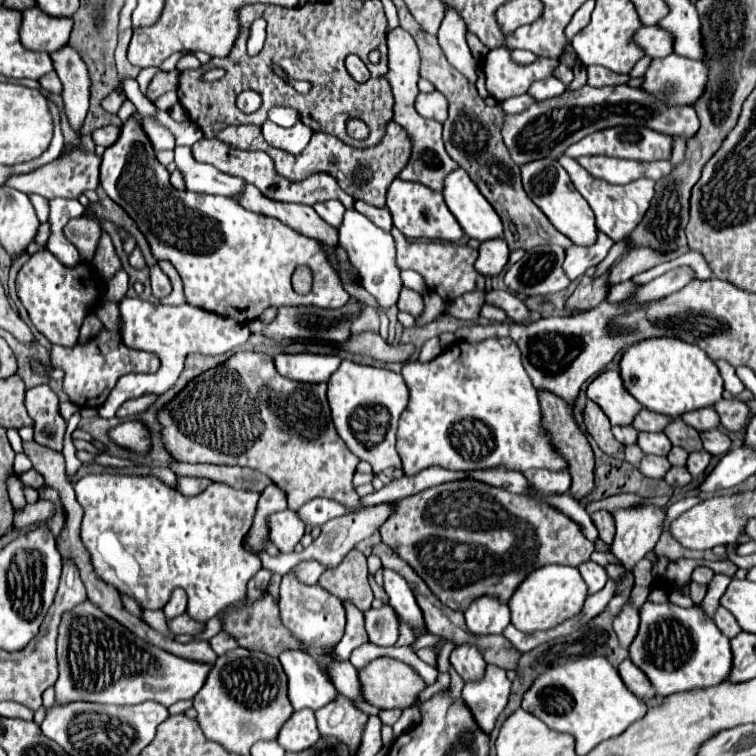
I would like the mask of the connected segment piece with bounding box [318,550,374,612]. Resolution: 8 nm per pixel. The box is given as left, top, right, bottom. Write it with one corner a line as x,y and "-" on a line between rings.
352,550
338,568
326,570
318,584
322,584
326,590
330,590
334,596
342,600
352,600
362,612
368,610
374,600
368,582
366,556
360,550

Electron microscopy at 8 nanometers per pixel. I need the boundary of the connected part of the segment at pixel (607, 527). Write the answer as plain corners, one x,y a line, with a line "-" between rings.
594,512
590,518
592,518
592,522
596,524
600,538
602,538
606,544
610,544
612,538
614,538
614,532
616,532
612,514
608,514
608,512

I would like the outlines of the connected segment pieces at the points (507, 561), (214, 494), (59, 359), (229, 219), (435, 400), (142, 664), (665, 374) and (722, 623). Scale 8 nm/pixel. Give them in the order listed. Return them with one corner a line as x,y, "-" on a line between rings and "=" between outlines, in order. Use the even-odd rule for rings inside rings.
480,480
448,482
396,502
394,512
380,526
380,538
412,566
412,570
428,584
428,588
442,602
446,602
446,606
460,612
464,612
474,598
484,594
508,604
516,588
536,568
546,564
580,566
582,562
590,560
590,554
594,552
594,544
566,514
548,504
542,504
540,500
510,494
=
94,474
94,476
84,476
80,482
74,484
78,502
84,508
84,524
82,524
82,542
90,552
92,558
92,566
94,572
100,580
104,580
106,584
114,586
120,594
126,594
130,598
134,598
144,610
160,610
166,606
166,602
170,600
174,588
184,588
188,594
188,616
194,620
210,620
212,616
216,616
218,612
222,612
224,608
228,608
234,602
240,602
246,596
246,584
248,580
262,568
262,562
256,554
250,554
244,548
244,538
252,526
252,518
256,514
256,506
260,500
262,492
248,492
248,490
234,490
232,486
226,484
210,484
202,494
198,496
182,496
178,490
172,490
172,486
164,484
162,480
158,480
156,476
110,476
110,474
=
102,330
94,340
90,340
84,346
80,344
74,348
52,346
50,360
56,368
64,370
64,392
80,408
102,406
120,376
130,372
156,372
160,368
160,358
156,354
128,348
120,334
110,330
=
130,116
118,140
106,148
100,166
100,180
110,194
110,198
120,204
138,224
138,228
148,238
152,252
158,260
170,260
184,282
184,296
190,306
212,312
220,318
236,318
238,324
254,322
270,306
320,306
320,308
340,308
350,300
350,294
344,290
342,280
338,278
336,268
330,264
320,242
308,238
280,220
264,214
250,212
238,202
226,196
212,194
194,194
178,192
168,182
168,170
156,160
152,142
148,140
138,116
-
298,266
308,266
312,270
312,290
306,296
300,296
292,290
290,278
=
488,338
486,342
478,342
478,344
468,344
468,342
456,342
452,348
444,350
438,358
434,358
432,362
418,362
418,360
408,360
402,368
402,376
406,380
406,386
410,390
410,402
406,406
406,410
400,416
400,426
398,426
398,454
402,458
404,464
404,472
406,474
416,474
418,470
424,470
426,466
446,466
448,470
486,470
486,468
506,468
506,470
518,470
524,472
528,468
550,468
550,470
560,470
566,466
566,460
562,456
558,456
552,448
552,444
546,438
546,432
540,426
540,404
538,404
538,394
536,388
532,386
530,376
526,374
524,366
522,366
522,356
518,346
510,340
510,338
=
88,598
82,604
68,610
66,614
62,614
62,622
58,628
58,668
60,668
60,676
54,688
58,688
56,700
62,706
68,702
78,702
78,700
118,704
118,706
132,706
144,700
156,700
164,706
170,706
178,700
190,700
202,688
210,672
210,666
206,664
182,660
156,646
152,646
152,652
150,652
148,642
130,634
130,630
126,630
120,622
110,618
108,614
102,614
102,610
=
650,338
630,346
620,360
624,388
648,410
672,418
680,414
714,406
722,398
722,376
718,366
704,350
678,342
678,338
=
718,606
716,614
714,614
714,622
716,622
716,626
720,628
720,632
722,632
726,638
734,638
736,634
742,632
740,624
736,622
736,618
734,618
724,606

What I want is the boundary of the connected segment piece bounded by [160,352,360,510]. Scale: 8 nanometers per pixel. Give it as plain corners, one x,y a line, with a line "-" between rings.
238,352
222,366
200,374
164,408
164,420
160,422
164,426
162,438
166,440
166,448
176,460
254,468
270,476
274,484
288,494
290,510
298,510
304,502
318,496
332,498
346,506
358,506
352,476
360,460
346,450
346,444
334,430
326,402
326,384
302,384
282,378
268,354

